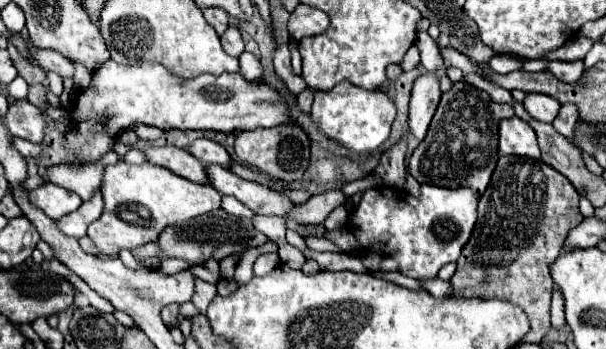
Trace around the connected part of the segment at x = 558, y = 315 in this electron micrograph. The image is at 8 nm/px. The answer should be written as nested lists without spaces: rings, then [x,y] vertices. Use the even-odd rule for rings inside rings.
[[[557,285],[553,287],[553,303],[551,303],[551,323],[553,327],[561,329],[565,325],[565,305],[561,299],[561,291],[557,291]]]

